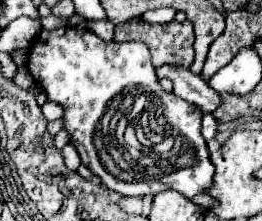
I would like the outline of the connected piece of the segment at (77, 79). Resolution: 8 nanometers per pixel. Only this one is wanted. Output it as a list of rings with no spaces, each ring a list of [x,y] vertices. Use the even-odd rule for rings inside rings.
[[[69,25],[55,31],[41,29],[29,49],[27,69],[47,93],[47,99],[63,107],[63,129],[69,133],[69,143],[77,149],[81,165],[89,167],[109,191],[121,197],[143,197],[173,189],[185,197],[193,197],[205,193],[213,183],[213,163],[201,135],[201,109],[161,89],[145,43],[107,43],[89,29]],[[115,131],[125,133],[117,139]]]

